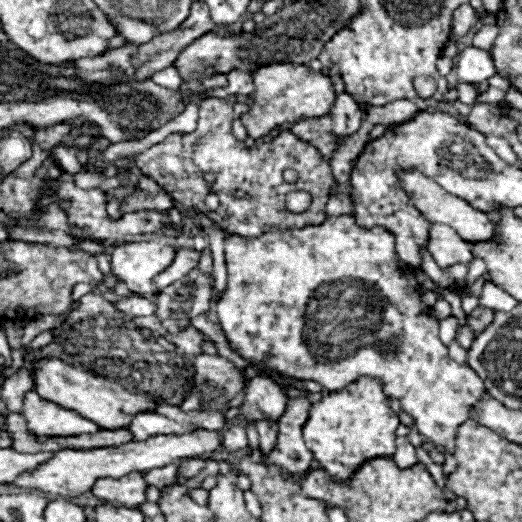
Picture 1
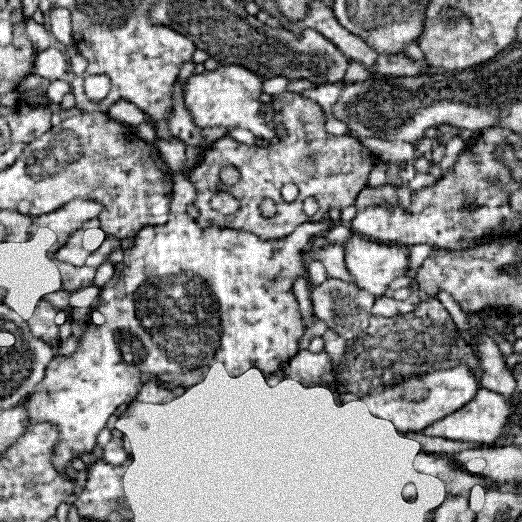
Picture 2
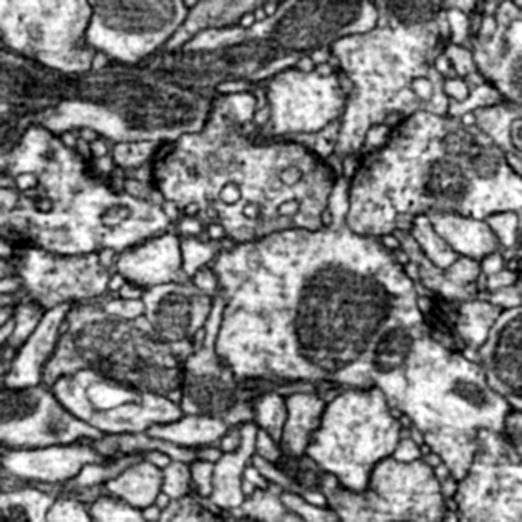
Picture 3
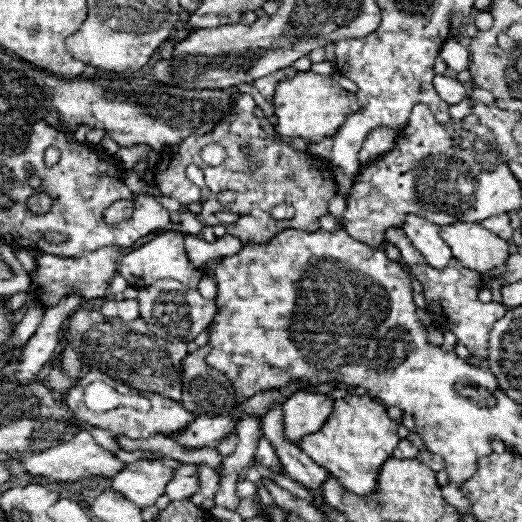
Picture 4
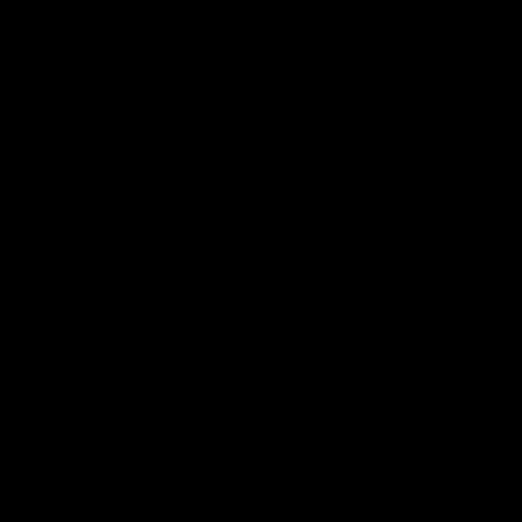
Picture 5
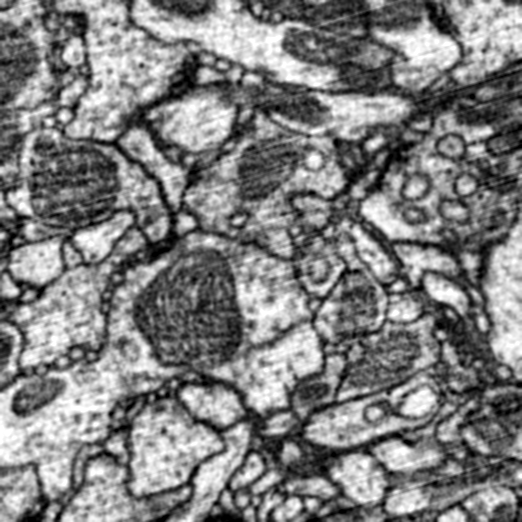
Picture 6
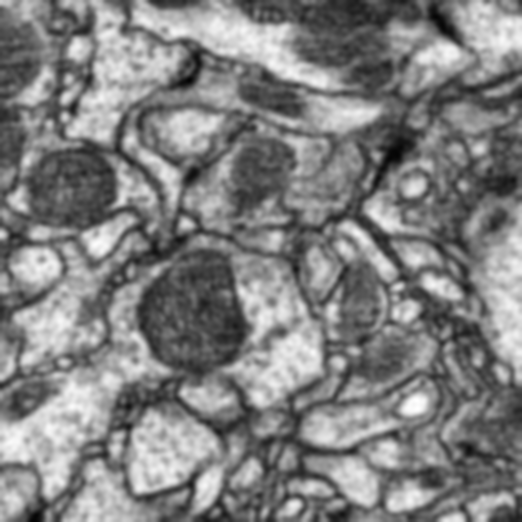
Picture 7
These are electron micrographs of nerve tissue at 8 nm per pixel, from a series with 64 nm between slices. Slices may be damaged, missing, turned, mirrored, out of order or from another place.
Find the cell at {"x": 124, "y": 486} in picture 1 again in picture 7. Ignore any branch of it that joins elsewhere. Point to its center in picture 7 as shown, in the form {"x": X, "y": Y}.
{"x": 361, "y": 486}

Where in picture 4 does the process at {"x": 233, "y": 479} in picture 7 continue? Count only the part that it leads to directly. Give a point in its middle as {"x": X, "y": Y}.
{"x": 265, "y": 454}

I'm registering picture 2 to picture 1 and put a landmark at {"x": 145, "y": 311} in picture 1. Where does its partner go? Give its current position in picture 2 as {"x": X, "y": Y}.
{"x": 376, "y": 311}

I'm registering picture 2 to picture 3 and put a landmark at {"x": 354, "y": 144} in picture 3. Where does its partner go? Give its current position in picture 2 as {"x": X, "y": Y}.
{"x": 167, "y": 144}

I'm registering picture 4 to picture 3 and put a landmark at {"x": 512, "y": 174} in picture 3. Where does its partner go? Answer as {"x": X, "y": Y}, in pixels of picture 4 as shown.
{"x": 512, "y": 174}

